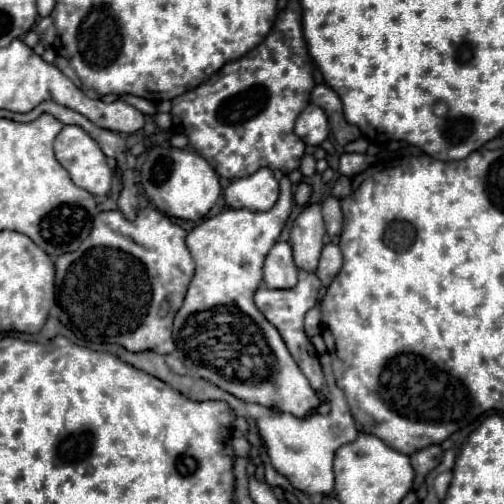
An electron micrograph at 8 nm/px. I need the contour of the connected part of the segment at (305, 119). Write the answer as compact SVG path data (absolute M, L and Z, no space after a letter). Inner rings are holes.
M309 104L297 118L295 122L295 134L305 142L305 144L311 144L311 146L317 146L321 144L327 136L329 136L329 122L327 122L327 116L325 112L315 106L315 104Z

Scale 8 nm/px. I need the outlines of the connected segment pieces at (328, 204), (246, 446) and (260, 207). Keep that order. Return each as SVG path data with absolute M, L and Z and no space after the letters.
M327 196L323 200L321 208L323 208L323 220L325 220L327 234L329 234L333 244L339 244L339 234L341 234L341 228L343 228L343 214L341 214L339 198Z
M233 438L233 450L235 450L235 456L249 458L251 444L249 444L249 440L247 440L247 438Z
M261 168L247 178L231 182L225 190L225 198L229 206L265 212L279 198L279 182L269 168Z

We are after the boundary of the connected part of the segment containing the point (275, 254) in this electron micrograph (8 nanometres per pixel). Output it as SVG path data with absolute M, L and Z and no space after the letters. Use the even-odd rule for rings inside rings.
M277 242L263 264L263 284L267 288L293 288L297 284L297 268L289 242Z

